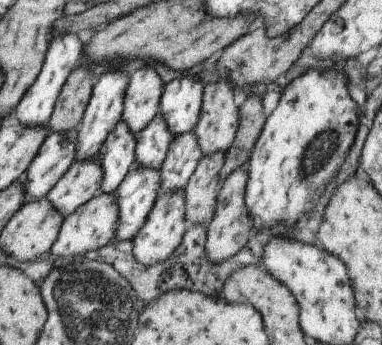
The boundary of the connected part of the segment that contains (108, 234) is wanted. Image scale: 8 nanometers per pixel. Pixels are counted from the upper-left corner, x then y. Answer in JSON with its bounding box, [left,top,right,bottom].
[48,191,118,259]

